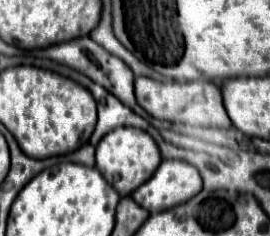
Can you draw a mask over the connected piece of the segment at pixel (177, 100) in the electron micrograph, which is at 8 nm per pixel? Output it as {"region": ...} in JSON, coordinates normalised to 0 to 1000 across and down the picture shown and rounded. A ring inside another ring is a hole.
{"region":[[[544,322],[500,331],[500,407],[515,449],[530,449],[559,492],[626,508],[626,517],[678,517],[715,534],[804,534],[848,542],[856,508],[826,458],[819,381],[774,339],[722,339],[722,347],[589,347]]]}

